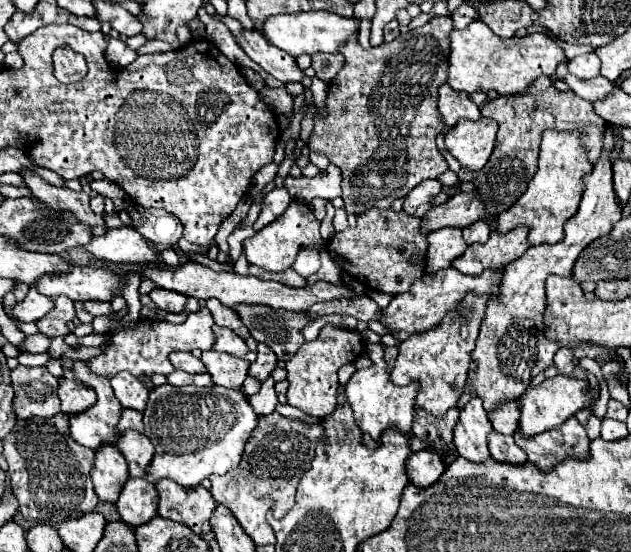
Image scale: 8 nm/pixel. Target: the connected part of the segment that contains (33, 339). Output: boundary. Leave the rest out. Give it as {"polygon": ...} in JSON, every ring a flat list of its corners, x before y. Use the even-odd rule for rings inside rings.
{"polygon":[[38,333,27,336,25,341,17,347,24,352,31,352,34,354,44,353,49,349,49,341,51,340,52,339,49,339,47,336]]}

